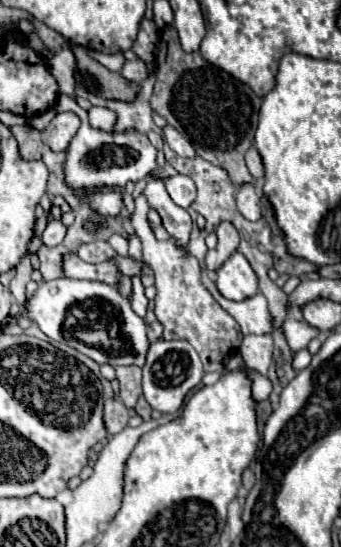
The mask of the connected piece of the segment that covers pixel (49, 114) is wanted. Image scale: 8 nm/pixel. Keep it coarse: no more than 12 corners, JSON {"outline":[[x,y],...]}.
{"outline":[[55,109],[29,119],[35,129],[43,131],[55,117]]}

